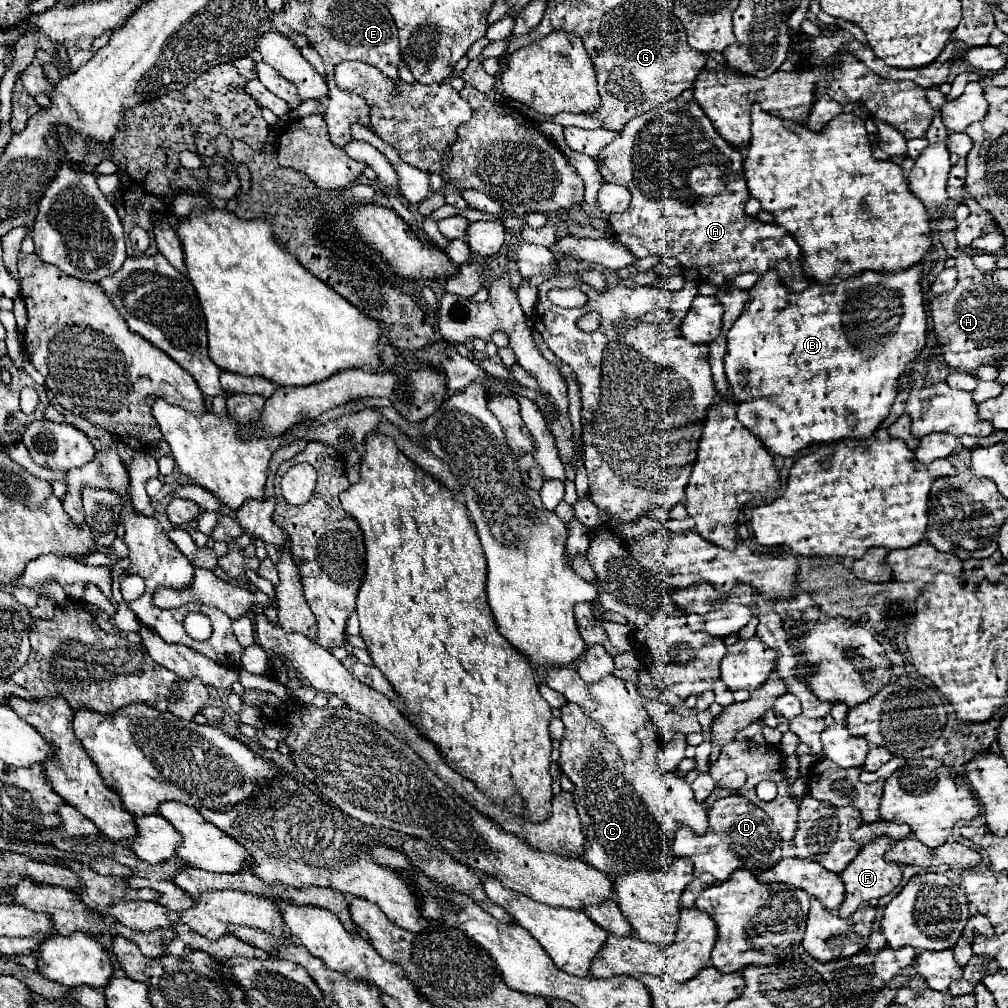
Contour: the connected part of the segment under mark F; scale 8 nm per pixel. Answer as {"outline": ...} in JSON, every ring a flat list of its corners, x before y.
{"outline":[[880,837,868,845,864,845,858,853,858,857,844,869,844,873,840,875,844,885,846,885,846,899,844,903,840,905,838,909,838,915,842,919,848,919,854,915,854,911,858,909,860,903,864,901,872,901,872,899,880,899,888,893,892,893,900,881,902,881,902,871,900,871,900,865,894,865,894,863,886,863,884,861,884,853,888,851,890,847,890,839,888,837]]}

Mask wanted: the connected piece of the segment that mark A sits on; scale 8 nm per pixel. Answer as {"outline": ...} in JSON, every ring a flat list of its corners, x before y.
{"outline":[[676,97,630,119,620,131,620,137,606,145,596,157,596,165,604,181,618,183,632,195,630,207,624,213,608,217,614,239,636,257,674,257,682,267,702,271,704,281,716,287,732,281,740,273,752,271,764,275,764,271,774,269,778,271,782,285,790,287,788,291,804,291,804,287,808,287,806,281,792,281,792,273,796,277,804,277,800,267,800,247,796,241,780,225,760,223,744,213,748,187,744,183,742,163,744,153,728,145,716,133,710,119,694,99,686,101,684,97]]}

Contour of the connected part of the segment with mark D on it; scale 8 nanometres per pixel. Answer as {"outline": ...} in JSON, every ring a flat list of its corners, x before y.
{"outline":[[730,795,718,799,708,815,710,829,704,837,696,837,690,829,678,829,674,839,674,855,676,857,690,857,694,863,694,875,700,877,702,873,712,873,718,881,728,881,728,877,738,869,750,871,764,871,774,867,782,859,780,849,780,835,774,827,772,819,754,803,750,803,742,795]]}

